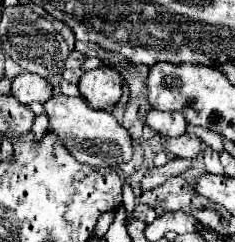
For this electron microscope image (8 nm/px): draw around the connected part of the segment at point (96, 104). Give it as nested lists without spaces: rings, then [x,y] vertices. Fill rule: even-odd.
[[[101,65],[81,75],[79,91],[93,109],[111,109],[123,93],[123,75],[115,67]]]

